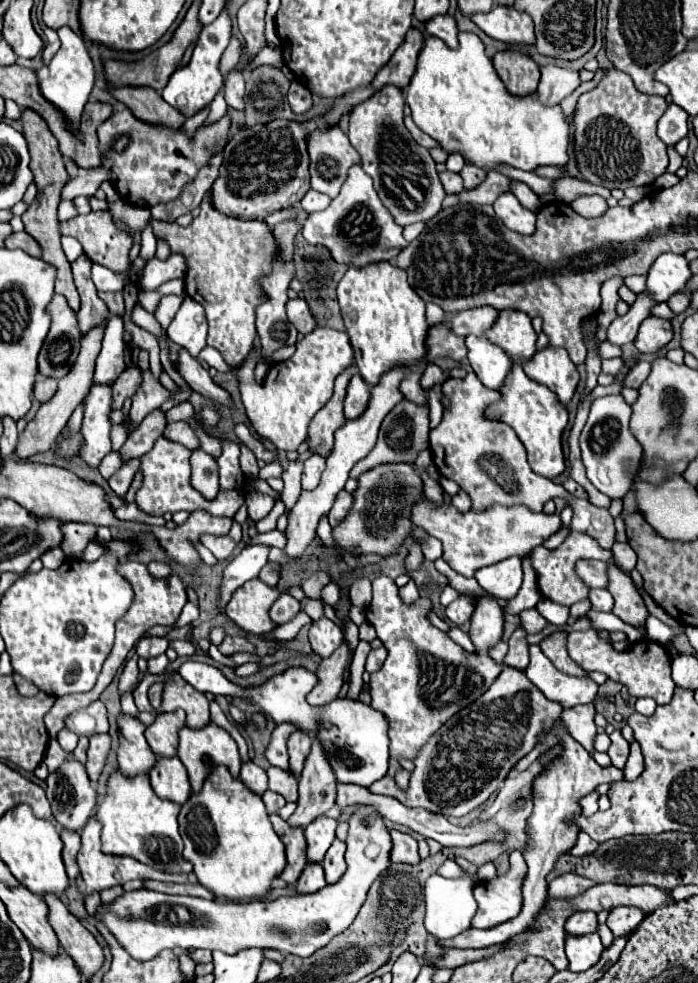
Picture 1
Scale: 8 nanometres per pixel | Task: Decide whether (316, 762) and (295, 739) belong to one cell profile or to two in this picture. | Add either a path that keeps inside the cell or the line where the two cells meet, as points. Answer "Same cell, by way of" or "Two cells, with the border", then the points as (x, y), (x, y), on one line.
Two cells, with the border (298, 778), (301, 776), (302, 770), (304, 769), (304, 762), (306, 761), (306, 758), (308, 757), (308, 754), (311, 750), (311, 735)

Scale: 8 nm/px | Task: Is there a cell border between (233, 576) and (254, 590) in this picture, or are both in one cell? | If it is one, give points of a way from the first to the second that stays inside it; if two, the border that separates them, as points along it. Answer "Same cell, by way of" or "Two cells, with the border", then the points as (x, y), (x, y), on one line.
Two cells, with the border (225, 613), (226, 606), (232, 599), (235, 591), (240, 586), (248, 583), (248, 581), (258, 578)

